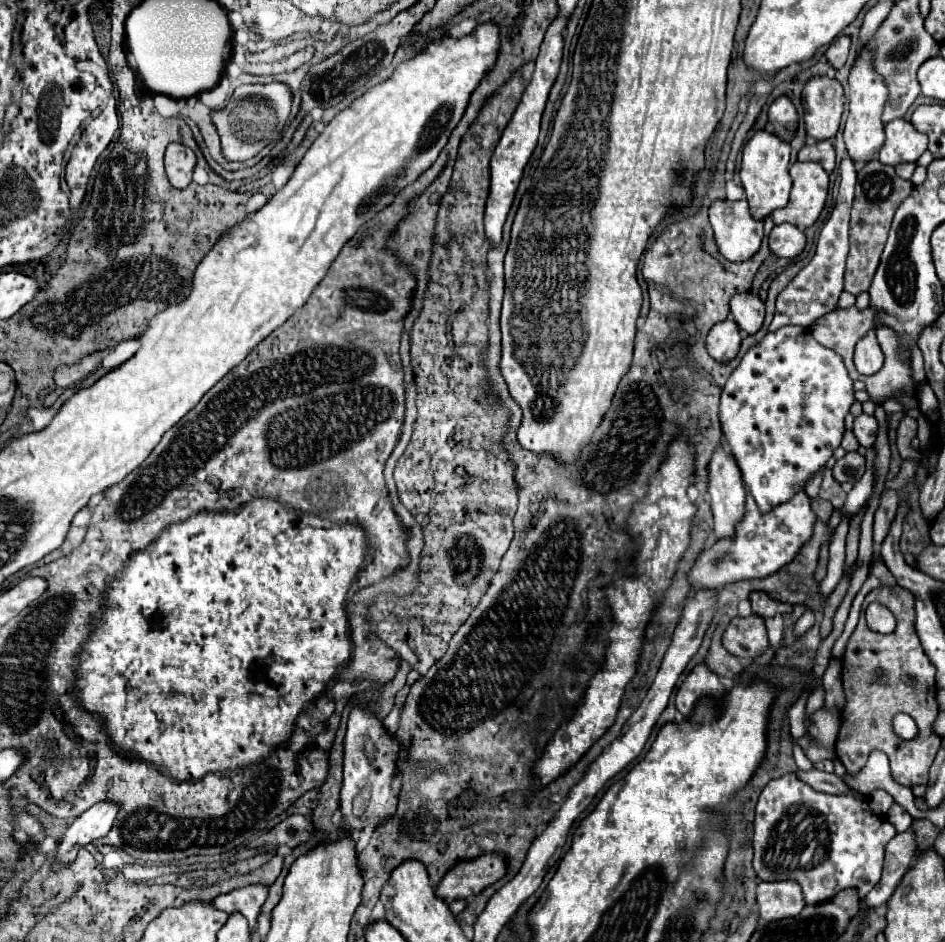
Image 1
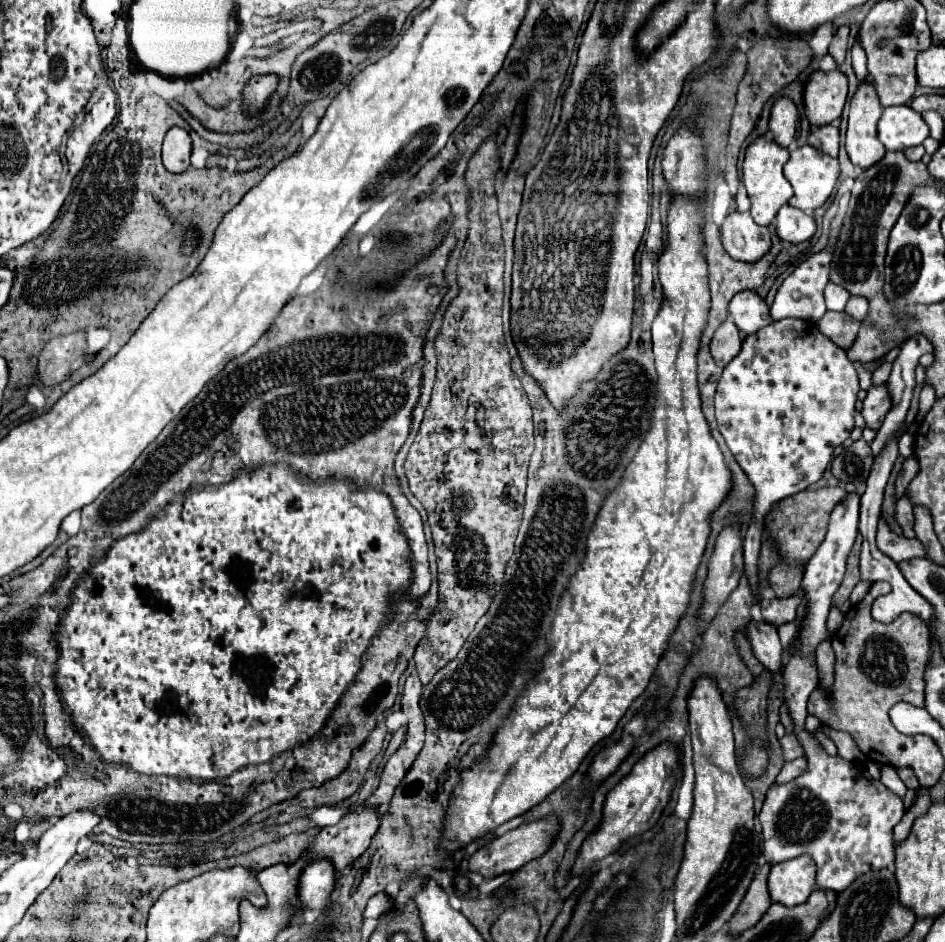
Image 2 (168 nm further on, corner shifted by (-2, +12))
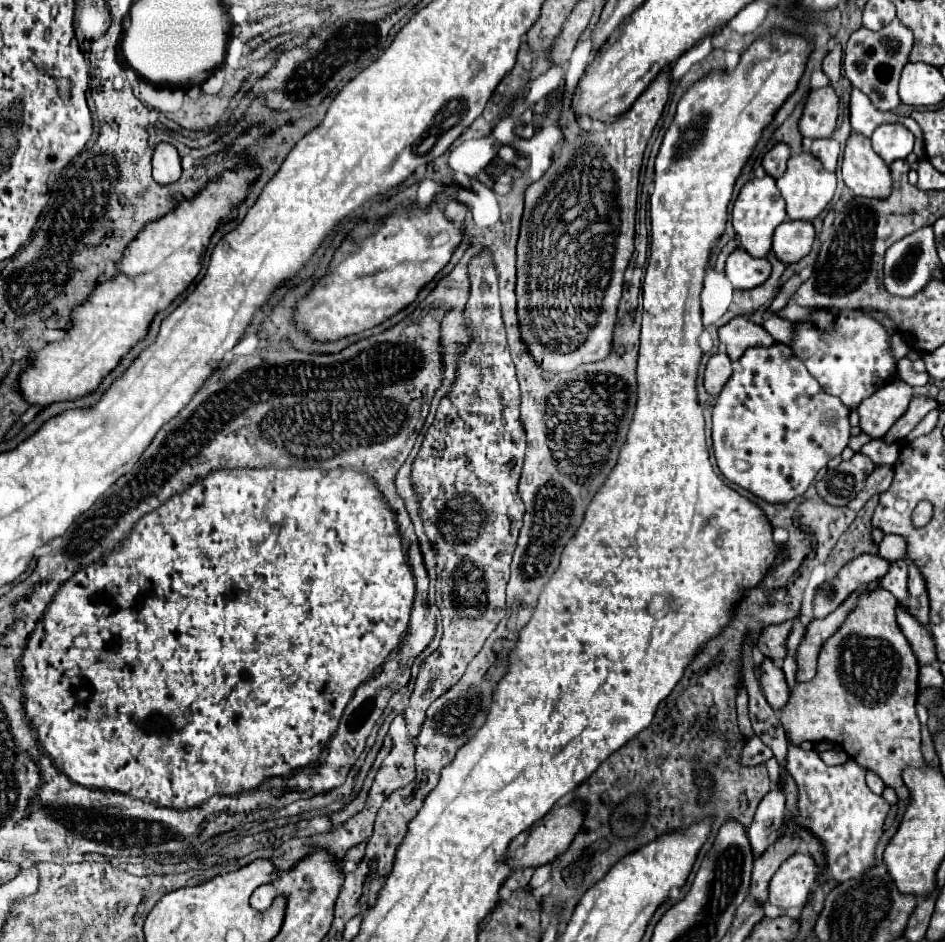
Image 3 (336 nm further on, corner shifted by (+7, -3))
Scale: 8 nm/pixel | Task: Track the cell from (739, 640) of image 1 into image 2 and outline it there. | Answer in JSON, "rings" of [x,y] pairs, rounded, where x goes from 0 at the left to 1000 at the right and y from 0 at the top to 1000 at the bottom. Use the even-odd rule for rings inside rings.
{"rings":[[[795,660],[790,669],[790,679],[795,682],[799,699],[816,713],[824,715],[826,713],[826,694],[829,686],[822,675],[822,667],[818,667],[812,660]]]}

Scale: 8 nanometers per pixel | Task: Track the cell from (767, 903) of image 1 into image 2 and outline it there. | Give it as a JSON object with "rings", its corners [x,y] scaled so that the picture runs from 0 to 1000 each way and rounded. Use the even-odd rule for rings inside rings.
{"rings":[[[843,909],[839,913],[818,917],[814,928],[816,955],[833,962],[848,960],[865,943],[862,930],[865,921],[858,909]]]}

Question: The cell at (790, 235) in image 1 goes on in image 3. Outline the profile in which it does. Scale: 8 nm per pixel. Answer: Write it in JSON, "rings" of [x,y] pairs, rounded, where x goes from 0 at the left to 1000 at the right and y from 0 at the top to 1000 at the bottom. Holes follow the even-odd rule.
{"rings":[[[828,235],[819,245],[817,266],[828,279],[842,279],[859,264],[861,252],[859,237]]]}

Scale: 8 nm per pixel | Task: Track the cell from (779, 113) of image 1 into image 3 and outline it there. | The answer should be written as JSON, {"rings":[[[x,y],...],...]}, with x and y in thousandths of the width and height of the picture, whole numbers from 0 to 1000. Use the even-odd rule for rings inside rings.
{"rings":[[[825,150],[825,152],[821,152],[821,154],[808,165],[806,175],[808,175],[808,179],[811,179],[813,186],[817,186],[819,190],[823,190],[823,188],[832,182],[834,169],[836,169],[836,156],[834,156],[830,150]]]}

